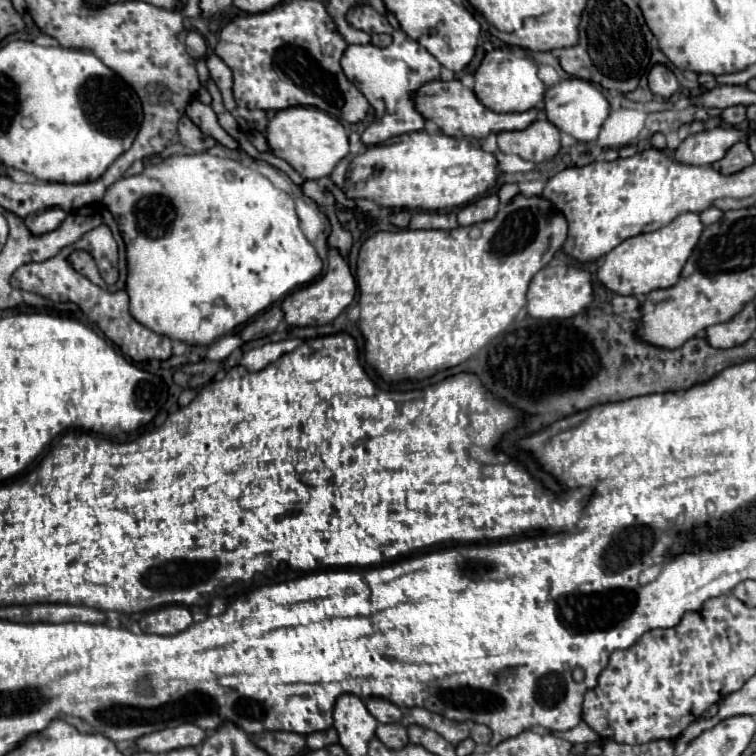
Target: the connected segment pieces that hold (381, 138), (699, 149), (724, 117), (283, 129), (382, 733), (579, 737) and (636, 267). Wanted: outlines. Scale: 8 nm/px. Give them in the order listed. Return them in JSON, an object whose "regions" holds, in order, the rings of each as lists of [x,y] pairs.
{"regions":[[[[369,3],[351,7],[345,19],[355,29],[363,29],[367,33],[389,33],[393,37],[393,43],[389,47],[349,45],[349,49],[345,49],[341,57],[345,75],[349,77],[349,81],[353,81],[353,85],[357,85],[357,89],[361,89],[361,93],[375,109],[373,123],[361,135],[366,151],[369,147],[393,143],[391,139],[401,137],[401,133],[424,131],[425,119],[415,108],[415,93],[423,84],[439,78],[442,65],[427,49],[417,45],[417,41],[409,39],[401,29],[391,27],[385,15],[375,11]]],[[[705,129],[701,133],[689,135],[675,151],[675,161],[685,165],[711,165],[725,157],[725,153],[739,141],[745,141],[751,129]]],[[[741,105],[727,107],[721,113],[721,121],[729,123],[729,125],[741,125],[741,123],[745,123],[745,107],[741,107]]],[[[289,107],[277,111],[267,125],[267,141],[273,155],[285,159],[303,179],[321,179],[331,175],[335,165],[349,153],[345,127],[329,113],[311,107]]],[[[387,723],[387,725],[377,725],[377,739],[387,747],[387,749],[403,749],[407,741],[407,729],[401,723]]],[[[583,721],[573,729],[563,733],[557,733],[557,735],[571,743],[592,743],[601,740],[601,738]]],[[[683,213],[657,231],[631,237],[617,245],[599,267],[597,279],[617,295],[647,295],[655,289],[667,289],[677,283],[687,257],[701,237],[701,231],[703,223],[699,215]]]]}

